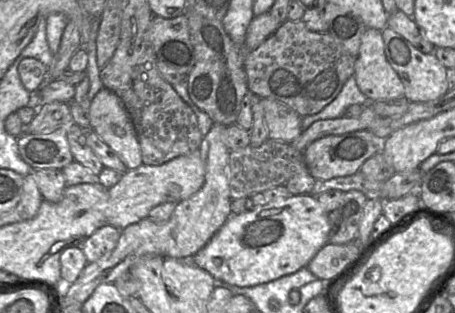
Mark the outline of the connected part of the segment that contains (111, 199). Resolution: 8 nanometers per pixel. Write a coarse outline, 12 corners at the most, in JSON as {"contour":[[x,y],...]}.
{"contour":[[199,149],[127,170],[108,188],[106,224],[123,230],[205,182]]}

